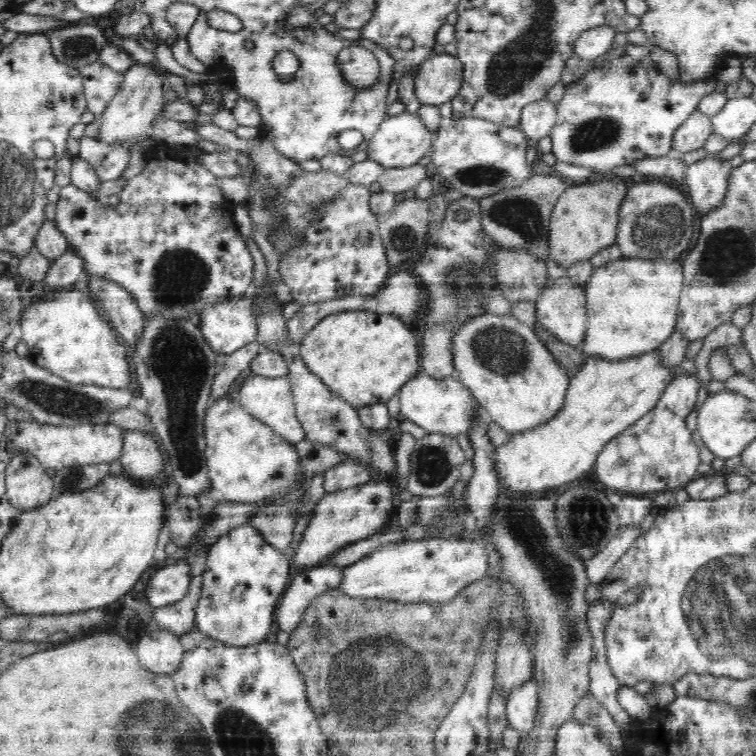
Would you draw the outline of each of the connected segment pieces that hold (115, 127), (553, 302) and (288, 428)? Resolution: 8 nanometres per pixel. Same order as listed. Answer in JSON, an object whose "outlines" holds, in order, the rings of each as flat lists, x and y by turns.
{"outlines":[[[137,63,125,72,122,88,108,102,106,110,98,117,101,128,96,139,103,144,122,145,128,138,149,135,154,118,162,111,163,105,166,103,163,75,164,70,160,66,152,64,140,65]],[[549,284,535,302,535,318,547,333,557,336,560,342,579,347,585,337,587,329,587,300,582,285,560,287]],[[250,375,239,386,236,393,236,401,260,422,270,426,288,444,296,445,306,439,304,430,302,430,302,426,300,426,300,422,296,418,295,402,293,401,290,381,287,376,264,378,263,376]]]}

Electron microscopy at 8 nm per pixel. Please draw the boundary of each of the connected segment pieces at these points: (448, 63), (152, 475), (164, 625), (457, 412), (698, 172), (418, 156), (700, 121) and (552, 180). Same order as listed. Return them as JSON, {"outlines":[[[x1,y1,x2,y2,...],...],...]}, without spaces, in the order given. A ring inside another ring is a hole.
{"outlines":[[[446,53,431,55,414,74,415,96,421,104,442,106,458,96,464,79,464,66]],[[129,430,123,434,120,455,121,475,130,480,149,480,155,483,163,476,164,462,156,440,145,432]],[[202,576,191,580,190,588,183,600,170,607,154,610,152,619,156,621,158,628,167,630,178,637,190,632,196,624,200,592,202,592]],[[419,372,412,380,406,382,399,391,399,420,411,420,429,432,446,436,468,436,468,430,474,424,478,414,477,398,458,380,452,377,436,378,426,372]],[[713,156,688,164,684,180,688,186,690,204,701,217,724,202,728,190,728,170]],[[406,111,398,116,387,116,380,129,373,135,367,148,367,158,378,162,384,168,414,166,423,162,423,158,430,152,434,137,416,113,411,114]],[[698,109,694,110,676,130,669,156,682,158,686,152,700,150,711,133,714,133,711,117]],[[534,174,521,184,514,184,489,197,482,197,479,199,479,217,484,232,494,243,504,248,524,249,534,257,545,259,551,212,568,183,563,177]]]}

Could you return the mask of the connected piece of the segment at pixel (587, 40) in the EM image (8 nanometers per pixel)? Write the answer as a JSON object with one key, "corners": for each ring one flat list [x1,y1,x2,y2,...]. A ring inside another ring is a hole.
{"corners":[[608,26,586,30,579,35,573,46,574,56,583,63,599,60,611,49,616,34,616,31]]}

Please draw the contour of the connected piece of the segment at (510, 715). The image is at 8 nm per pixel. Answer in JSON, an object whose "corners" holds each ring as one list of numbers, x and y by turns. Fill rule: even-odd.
{"corners":[[532,678,513,688,506,703,508,725,519,732,531,731,538,714,538,683]]}

